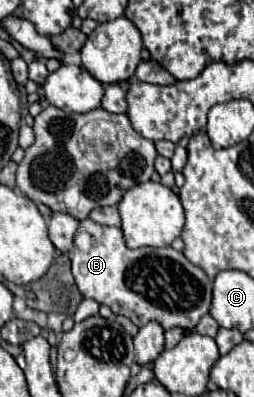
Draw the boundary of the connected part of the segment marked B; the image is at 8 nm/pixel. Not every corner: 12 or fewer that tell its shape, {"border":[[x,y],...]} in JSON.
{"border":[[86,218],[80,294],[136,326],[192,330],[212,282],[172,246]]}

